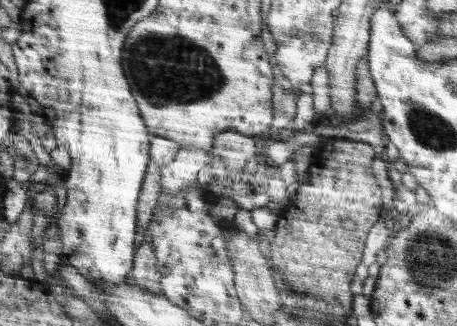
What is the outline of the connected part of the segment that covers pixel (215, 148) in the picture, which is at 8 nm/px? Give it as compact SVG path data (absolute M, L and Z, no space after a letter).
M234 130L221 131L216 135L209 152L212 157L219 157L224 162L228 169L228 178L245 181L247 175L242 169L246 161L256 155L254 137L246 137Z

